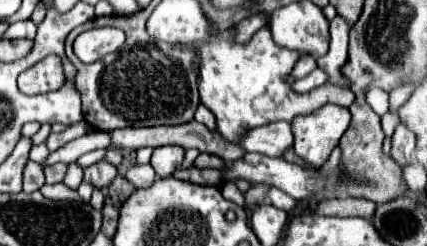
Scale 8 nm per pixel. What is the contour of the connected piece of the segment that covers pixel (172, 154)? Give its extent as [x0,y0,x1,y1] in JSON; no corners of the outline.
[152,146,184,176]

